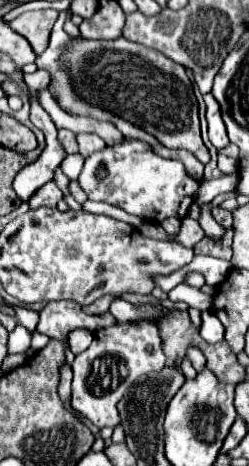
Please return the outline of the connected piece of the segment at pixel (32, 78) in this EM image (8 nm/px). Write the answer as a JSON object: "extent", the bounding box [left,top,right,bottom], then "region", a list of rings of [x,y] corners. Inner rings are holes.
{"extent":[23,70,49,90],"region":[[[37,70],[35,74],[23,74],[23,80],[31,90],[43,90],[49,84],[49,74],[45,70]]]}

